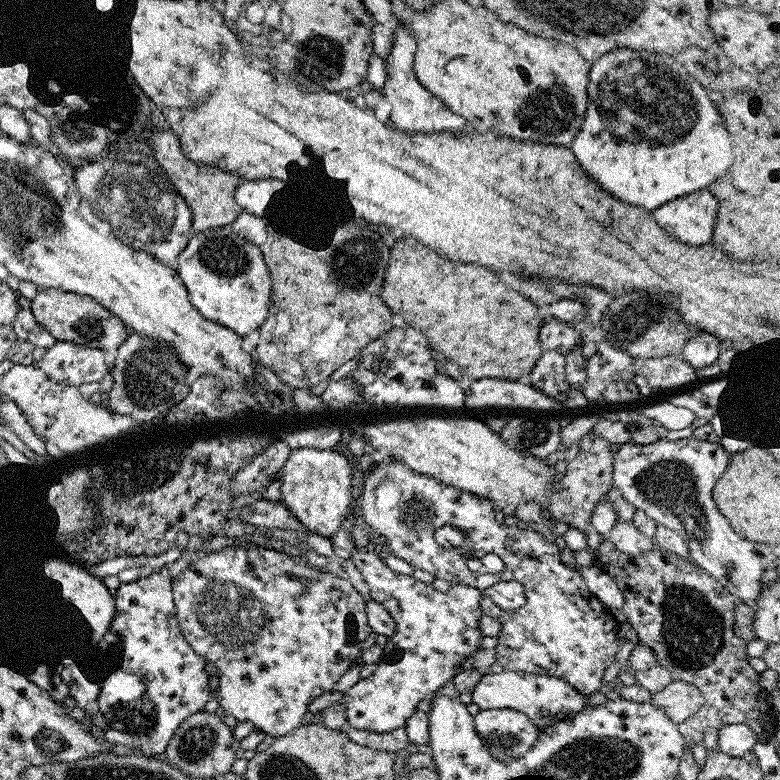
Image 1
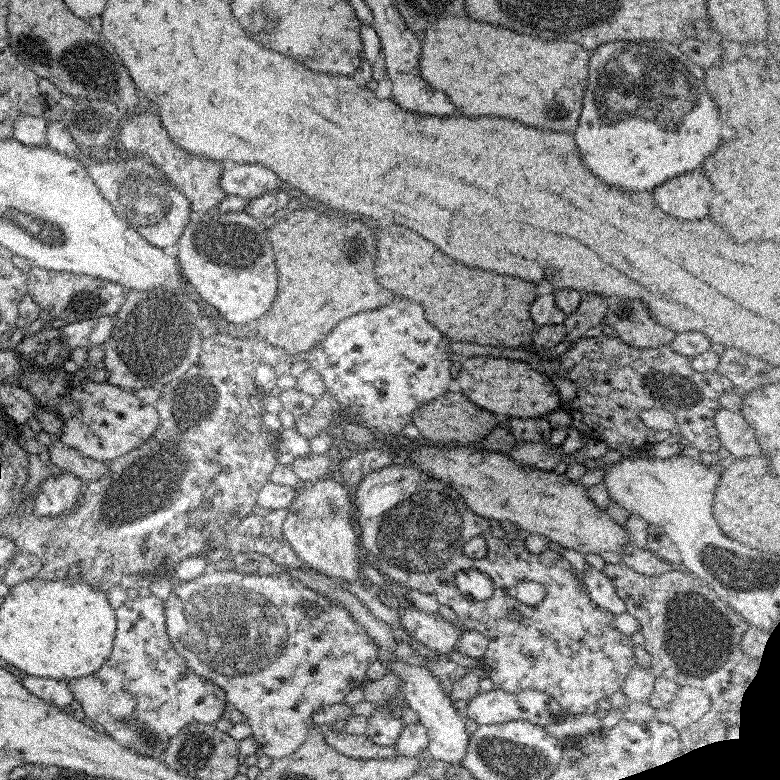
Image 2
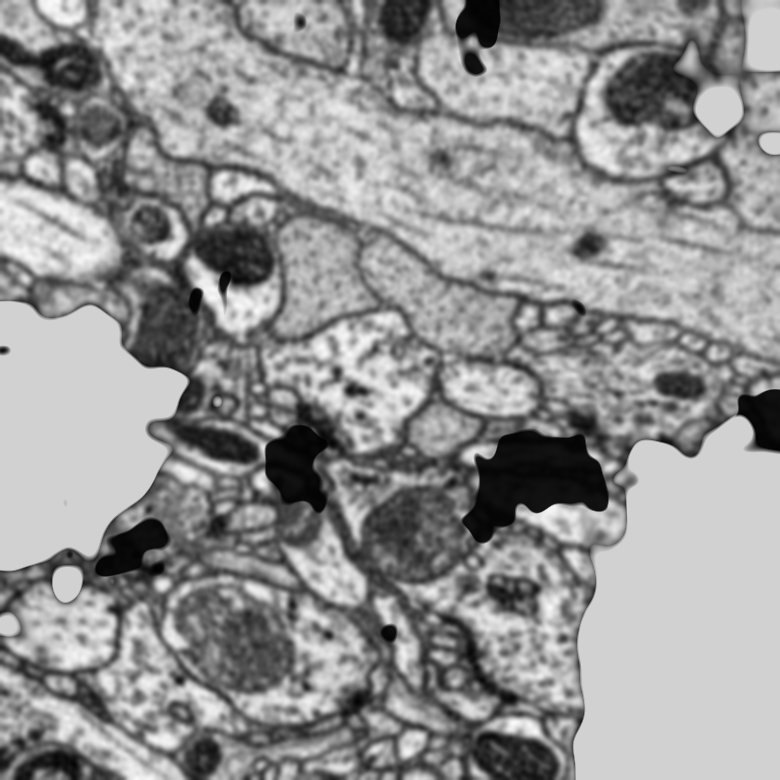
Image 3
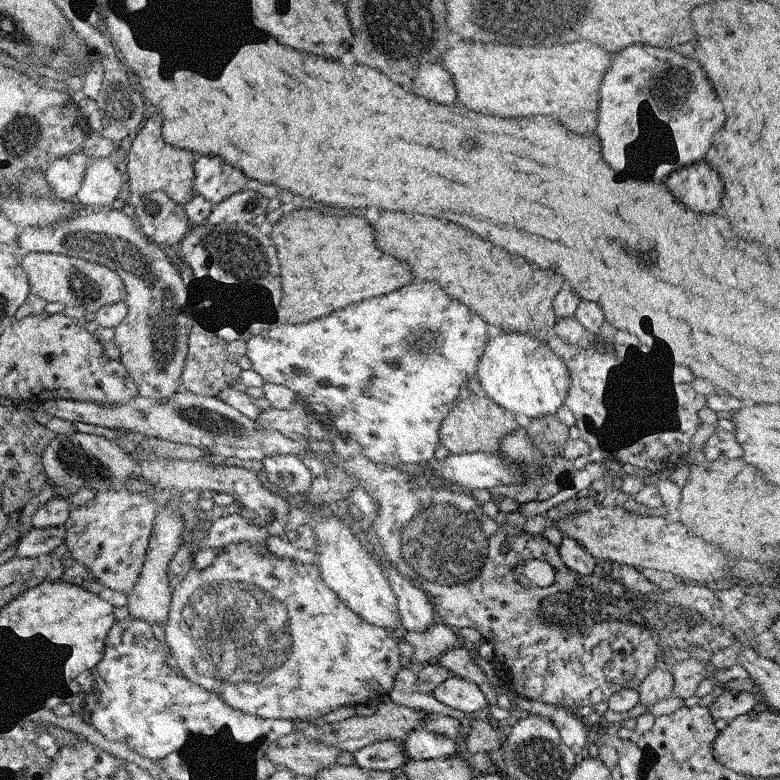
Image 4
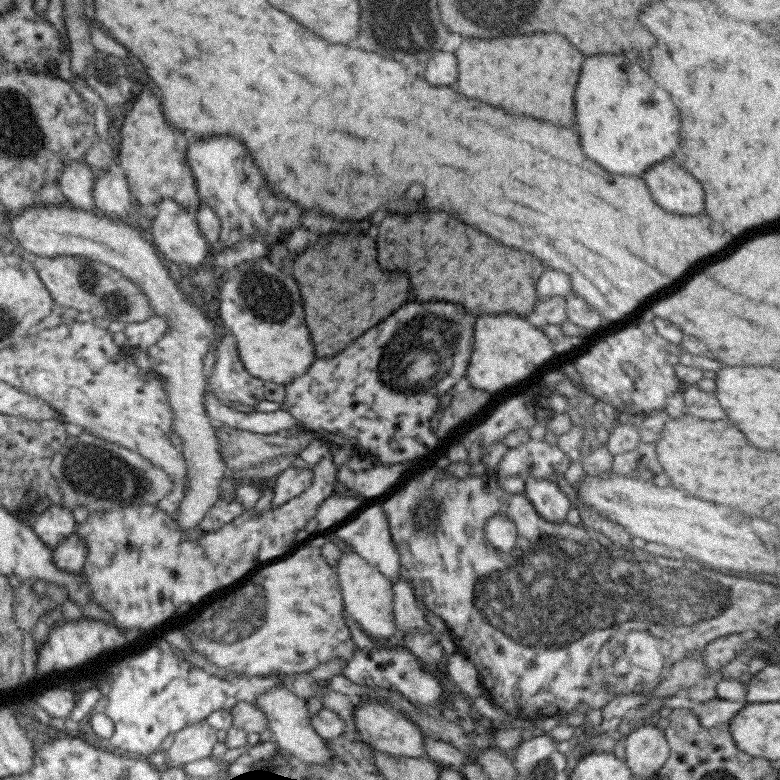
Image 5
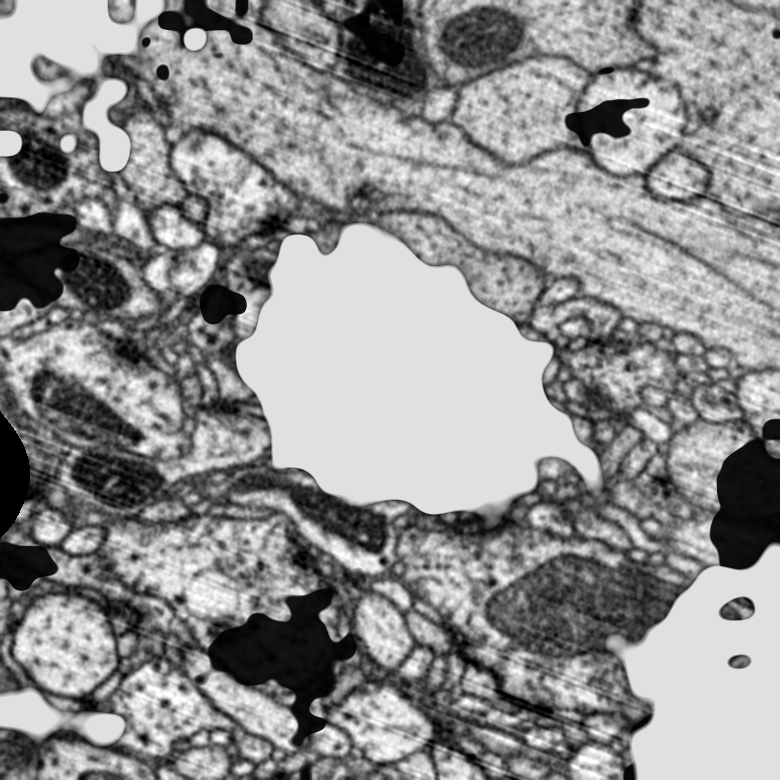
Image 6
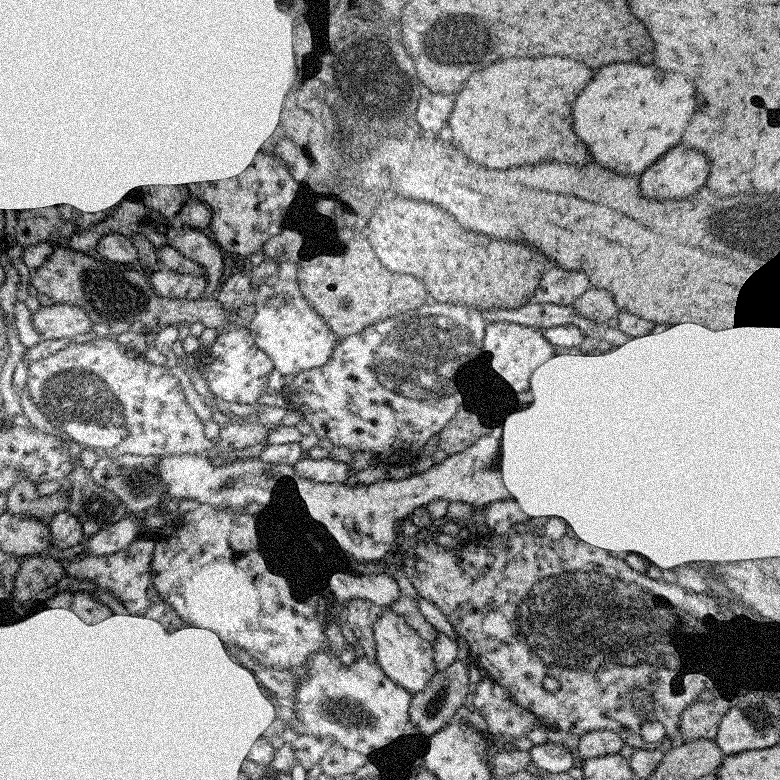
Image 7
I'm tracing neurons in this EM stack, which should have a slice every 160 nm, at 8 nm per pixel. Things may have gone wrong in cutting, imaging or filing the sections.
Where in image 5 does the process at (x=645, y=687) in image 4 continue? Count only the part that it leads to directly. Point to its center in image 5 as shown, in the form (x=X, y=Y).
(x=685, y=674)

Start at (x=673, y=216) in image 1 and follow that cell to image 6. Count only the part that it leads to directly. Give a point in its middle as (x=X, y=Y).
(x=676, y=177)

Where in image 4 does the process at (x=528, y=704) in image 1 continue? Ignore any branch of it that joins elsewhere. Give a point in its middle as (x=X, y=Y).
(x=455, y=692)

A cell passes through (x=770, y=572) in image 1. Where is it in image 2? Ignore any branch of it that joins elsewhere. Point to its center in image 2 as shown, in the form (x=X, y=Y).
(x=677, y=495)

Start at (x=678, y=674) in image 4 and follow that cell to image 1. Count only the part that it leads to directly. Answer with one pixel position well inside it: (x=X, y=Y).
(x=680, y=701)

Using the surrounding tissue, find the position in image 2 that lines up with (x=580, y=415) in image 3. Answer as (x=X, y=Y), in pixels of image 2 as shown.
(x=585, y=414)

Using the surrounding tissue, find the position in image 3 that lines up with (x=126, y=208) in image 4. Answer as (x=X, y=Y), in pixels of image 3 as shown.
(x=129, y=227)

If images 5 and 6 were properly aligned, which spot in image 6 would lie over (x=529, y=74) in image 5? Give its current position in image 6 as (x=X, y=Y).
(x=533, y=97)

